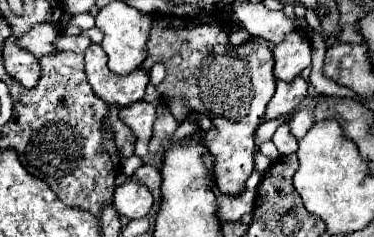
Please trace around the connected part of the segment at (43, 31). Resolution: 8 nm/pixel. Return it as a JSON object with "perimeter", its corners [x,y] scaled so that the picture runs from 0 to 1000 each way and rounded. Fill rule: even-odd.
{"perimeter":[[[91,105],[80,131],[70,131],[70,148],[59,148],[48,173],[48,198],[80,215],[96,241],[128,232],[128,224],[150,224],[150,207],[139,198],[144,156],[155,148],[155,131],[139,105]]]}

